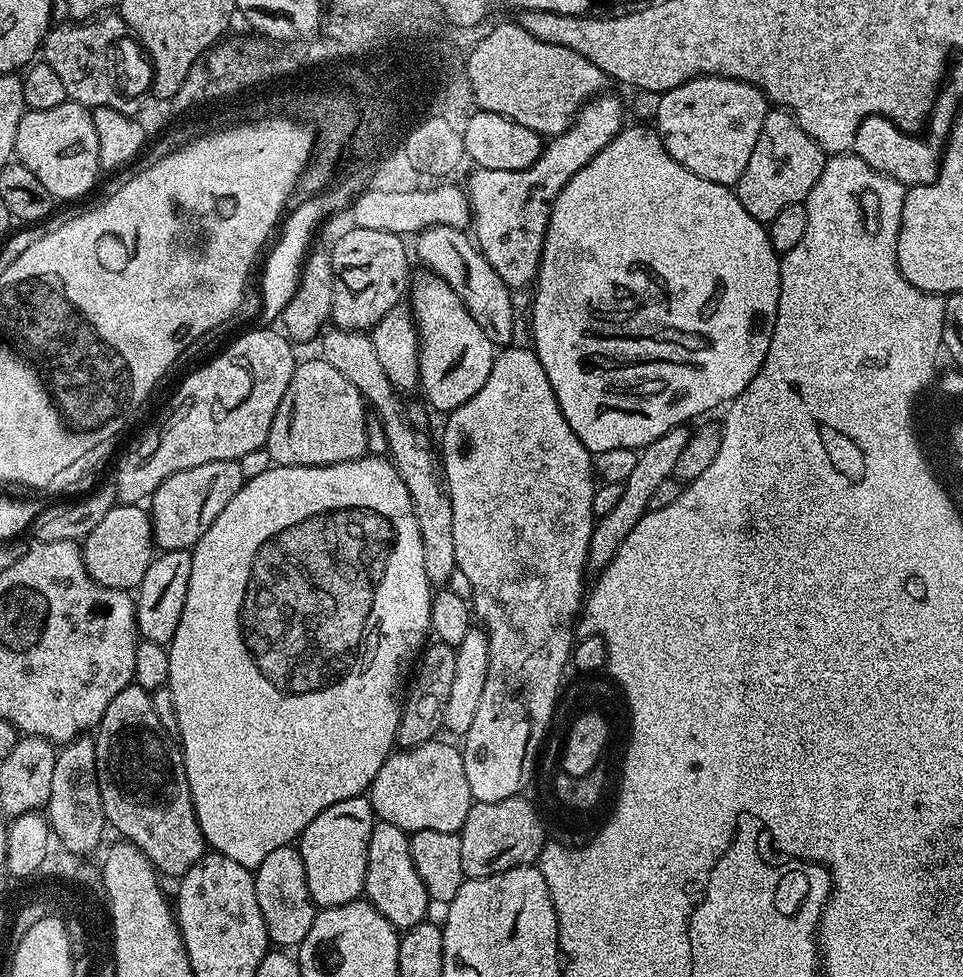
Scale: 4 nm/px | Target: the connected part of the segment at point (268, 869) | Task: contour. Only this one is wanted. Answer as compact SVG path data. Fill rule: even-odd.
M287 844L278 850L270 850L255 868L254 875L254 894L258 894L258 910L262 910L269 941L280 950L295 949L302 938L310 934L310 926L318 911L306 886L306 866L299 847Z

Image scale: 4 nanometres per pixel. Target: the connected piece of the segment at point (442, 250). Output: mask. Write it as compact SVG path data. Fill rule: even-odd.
M434 226L419 233L415 240L415 259L417 256L427 271L442 277L450 286L450 290L458 294L470 318L474 318L474 322L482 326L486 338L490 338L490 342L497 346L511 345L512 335L516 332L516 312L512 309L513 293L508 285L502 282L500 275L488 265L488 260L474 243L473 237L459 228Z

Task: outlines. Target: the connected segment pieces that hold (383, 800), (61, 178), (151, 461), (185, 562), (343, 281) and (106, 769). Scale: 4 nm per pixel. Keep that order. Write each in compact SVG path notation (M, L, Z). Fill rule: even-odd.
M440 739L393 751L386 762L382 762L382 770L378 770L366 793L377 821L398 826L409 834L418 830L459 833L474 803L472 791L470 782L466 782L463 751Z
M67 99L63 104L54 106L54 110L28 110L18 122L15 159L26 166L30 173L46 186L57 201L76 200L84 196L96 184L96 175L102 172L98 158L98 134L94 130L92 113L75 101Z
M259 326L253 332L248 332L245 336L240 336L221 356L213 358L209 364L204 364L201 368L196 368L180 385L176 388L176 393L168 400L168 405L164 408L164 413L133 442L128 448L128 453L121 458L116 464L116 481L114 487L116 489L116 499L122 504L140 504L147 501L152 493L158 490L158 486L166 478L170 478L170 474L178 474L178 470L190 470L190 466L202 466L202 462L222 462L223 460L238 460L242 458L242 454L250 454L250 450L258 450L265 447L268 443L268 435L270 434L270 422L274 420L274 414L278 410L278 402L282 402L282 394L286 394L286 386L290 382L290 378L294 374L298 363L298 356L292 353L294 349L293 341L284 335L283 331L277 330L272 326Z
M187 548L153 555L146 574L142 574L139 588L134 592L136 630L140 640L165 646L172 643L174 630L178 630L182 618L182 606L186 606L186 586L190 582L191 569L192 554Z
M355 226L349 227L349 232L344 232L336 240L336 245L330 248L332 253L332 273L334 274L334 302L332 303L332 315L330 317L331 323L335 325L337 329L344 329L346 331L354 332L364 332L365 330L370 330L374 325L376 325L386 313L388 313L391 308L397 307L401 303L400 300L405 299L406 293L410 288L410 275L408 276L408 256L410 260L410 252L404 249L404 244L399 235L395 232L387 232L386 230L362 230Z
M135 682L124 690L118 690L114 702L106 706L100 723L94 729L96 741L96 773L98 774L98 794L102 802L104 819L121 832L127 843L138 846L146 854L157 873L173 878L184 875L194 862L203 858L206 851L204 835L196 821L196 811L192 809L192 795L188 789L188 779L184 773L184 761L172 753L168 745L169 737L152 709L152 698L149 689L140 688Z

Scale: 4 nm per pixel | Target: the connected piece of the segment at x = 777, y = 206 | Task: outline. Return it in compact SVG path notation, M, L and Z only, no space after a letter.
M776 106L766 114L762 122L762 130L758 134L758 142L754 142L754 150L750 154L750 162L746 162L746 170L742 170L742 178L734 185L734 191L746 206L746 214L750 214L754 219L767 222L775 218L781 210L786 210L786 206L791 204L803 204L804 200L814 190L814 182L824 169L826 153L823 148L802 130L802 126L794 119L791 112Z

